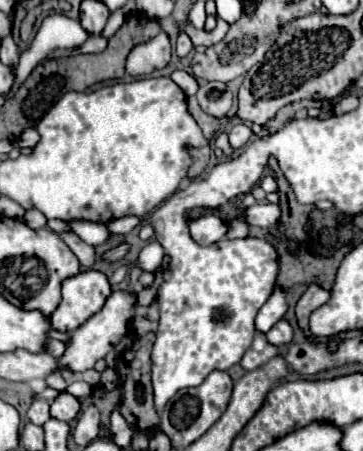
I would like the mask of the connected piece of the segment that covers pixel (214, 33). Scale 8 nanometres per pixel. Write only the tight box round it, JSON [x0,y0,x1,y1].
[184,18,229,47]

